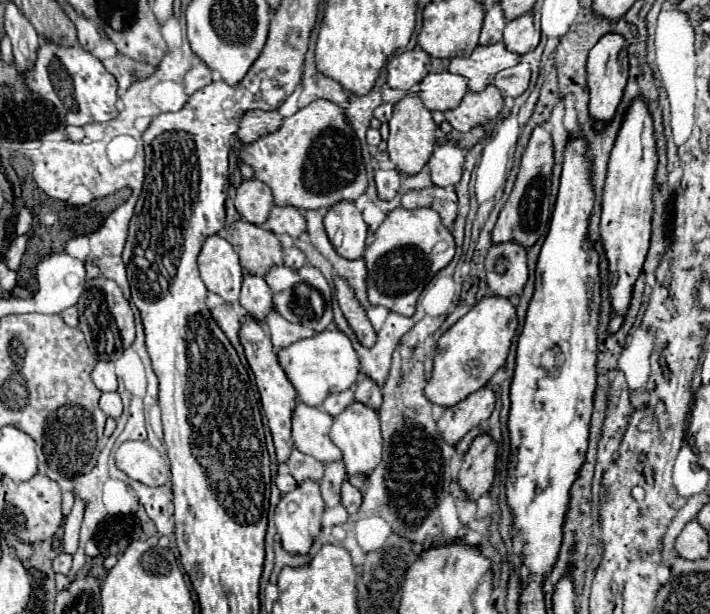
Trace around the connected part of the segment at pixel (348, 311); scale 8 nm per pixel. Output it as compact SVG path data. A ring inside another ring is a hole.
M334 276L334 284L336 284L336 298L338 298L338 304L348 320L348 324L352 326L352 330L356 332L358 340L364 344L364 346L372 346L376 342L376 332L372 330L372 324L368 322L368 316L366 316L366 310L362 308L362 304L358 302L352 286L348 286L348 280L340 278L340 276Z

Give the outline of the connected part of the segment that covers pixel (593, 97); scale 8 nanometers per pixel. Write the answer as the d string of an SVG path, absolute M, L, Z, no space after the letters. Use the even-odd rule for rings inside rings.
M620 34L602 36L600 42L590 50L586 72L588 72L588 90L590 90L588 112L590 112L590 118L596 126L596 130L600 130L600 126L604 126L604 122L612 122L616 108L622 100L626 80L628 80L628 54L624 48L624 38Z

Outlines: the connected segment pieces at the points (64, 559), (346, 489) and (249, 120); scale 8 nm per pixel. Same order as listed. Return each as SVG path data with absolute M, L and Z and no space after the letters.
M60 552L60 554L54 558L52 566L54 566L54 572L68 574L68 570L70 570L70 566L72 566L72 554L68 554L68 552Z
M344 480L342 484L342 504L350 514L356 514L362 504L362 492L356 486L352 486L348 480Z
M250 110L242 116L238 136L244 144L258 140L264 134L278 130L282 124L282 116L278 110Z

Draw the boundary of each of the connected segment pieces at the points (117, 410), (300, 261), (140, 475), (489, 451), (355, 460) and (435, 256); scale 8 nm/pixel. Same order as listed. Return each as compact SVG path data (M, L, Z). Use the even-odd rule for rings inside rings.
M106 392L100 396L100 410L108 418L118 418L122 414L122 400L118 392Z
M284 248L284 264L290 268L302 268L306 264L306 256L296 248Z
M124 442L116 450L116 466L146 486L164 486L170 480L170 466L148 442Z
M480 434L464 454L458 484L468 500L478 500L490 490L496 470L496 452L496 442L488 434Z
M352 402L344 412L334 418L330 430L332 442L342 450L344 464L348 474L368 474L380 464L382 456L382 434L380 434L380 418L378 410L364 406L362 402Z
M394 208L374 232L374 242L366 248L364 260L368 268L368 300L390 312L412 316L414 304L424 286L454 258L454 236L440 222L440 214L432 208Z

